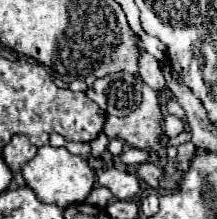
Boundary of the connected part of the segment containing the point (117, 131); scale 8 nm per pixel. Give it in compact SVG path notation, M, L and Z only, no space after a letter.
M144 89L140 107L126 119L106 119L104 133L112 139L122 139L136 149L160 149L162 113L156 91Z

